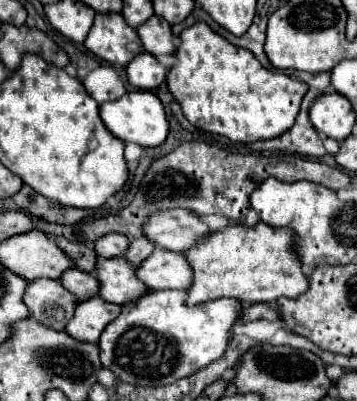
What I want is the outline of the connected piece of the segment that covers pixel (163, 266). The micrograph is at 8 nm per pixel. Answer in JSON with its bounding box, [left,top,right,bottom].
[137,248,193,290]

